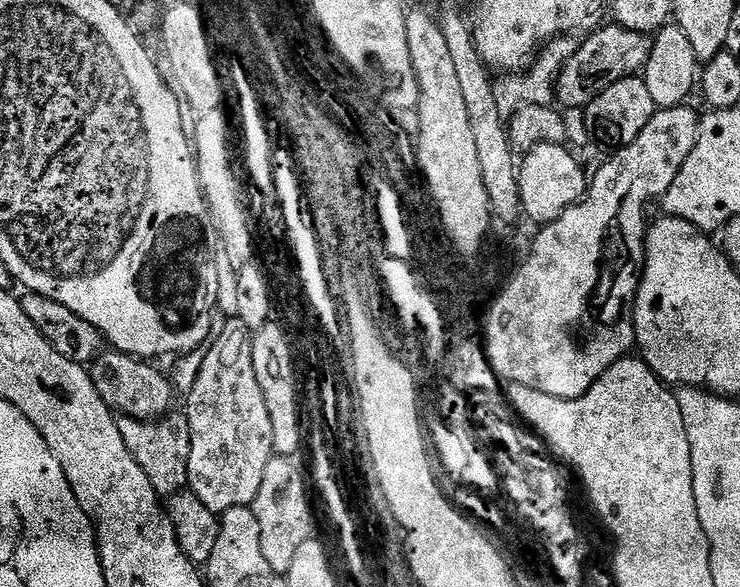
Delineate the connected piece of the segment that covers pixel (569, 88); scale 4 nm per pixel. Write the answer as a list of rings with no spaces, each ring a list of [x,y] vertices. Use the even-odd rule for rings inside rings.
[[[615,22],[608,23],[585,35],[580,49],[561,68],[556,79],[555,99],[560,104],[564,103],[565,109],[587,108],[590,102],[594,102],[594,98],[598,98],[598,94],[602,94],[602,90],[614,86],[614,82],[622,82],[622,78],[637,75],[650,58],[651,35],[628,30]]]

